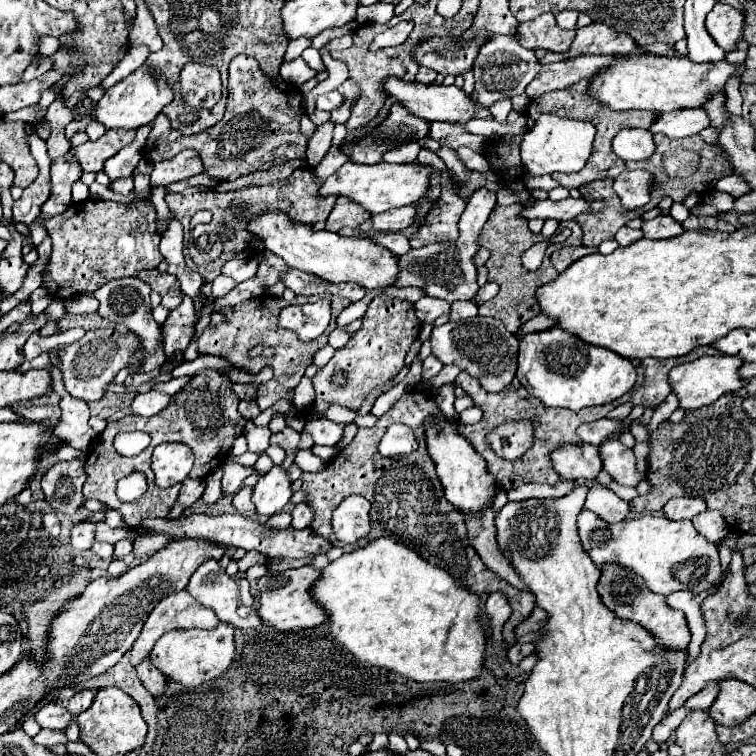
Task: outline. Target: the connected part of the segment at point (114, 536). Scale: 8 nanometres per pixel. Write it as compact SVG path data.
M103 521L97 523L95 541L99 541L99 543L117 543L119 539L125 539L125 537L135 539L135 533L131 533L131 531L127 529L127 525L117 527L117 529L111 529L111 527L109 527L107 523L103 523Z

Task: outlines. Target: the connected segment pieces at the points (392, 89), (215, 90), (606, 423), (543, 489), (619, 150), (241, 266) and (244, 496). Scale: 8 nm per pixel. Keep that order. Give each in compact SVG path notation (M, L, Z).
M387 77L383 83L383 93L387 97L391 97L393 101L401 103L405 109L409 109L409 113L425 119L425 121L457 121L457 123L465 123L467 119L471 119L475 115L475 107L473 101L455 85L425 85L419 81L401 81L399 77Z
M187 63L181 69L179 77L181 95L187 107L213 107L215 99L221 93L221 79L215 67L207 67L203 63Z
M599 419L595 423L583 423L577 429L577 435L581 441L591 443L591 445L599 445L601 441L605 441L613 431L619 429L619 421L611 421L611 419Z
M561 481L557 485L527 483L527 485L521 485L517 489L509 489L507 497L509 497L509 501L525 501L525 499L531 499L531 497L537 497L537 499L563 497L563 495L567 495L567 491L575 489L575 485L577 485L575 481Z
M625 129L613 139L613 153L623 161L641 161L653 155L655 143L647 129Z
M233 259L233 261L227 261L223 265L223 273L233 277L237 283L253 277L257 271L257 261L255 259L249 259L249 261L241 261L241 259Z
M241 487L239 493L233 497L233 505L243 515L247 515L249 511L253 511L255 505L251 503L251 487Z

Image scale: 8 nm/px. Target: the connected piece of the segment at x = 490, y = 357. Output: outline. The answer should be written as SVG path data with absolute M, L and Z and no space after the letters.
M481 315L455 323L449 321L431 333L433 355L445 365L457 365L471 377L477 377L489 393L499 393L511 385L517 371L517 341L519 339L505 329L503 321Z

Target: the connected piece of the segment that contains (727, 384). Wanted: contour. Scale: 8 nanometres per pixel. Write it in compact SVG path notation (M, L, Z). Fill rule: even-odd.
M717 355L717 357L699 357L697 361L673 367L669 371L669 385L671 385L671 391L679 399L679 407L685 411L695 411L695 409L715 403L723 393L731 393L739 389L743 385L737 373L741 363L743 363L741 357Z

